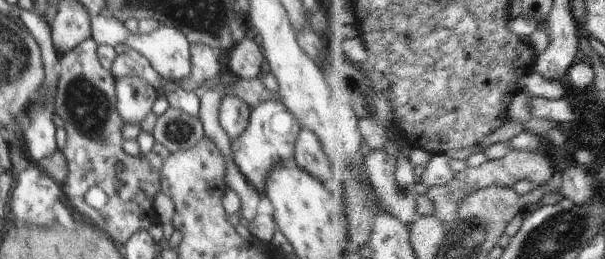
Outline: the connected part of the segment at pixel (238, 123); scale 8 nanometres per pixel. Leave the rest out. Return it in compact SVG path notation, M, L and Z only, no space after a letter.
M224 94L220 104L219 125L229 134L233 141L245 129L249 120L249 107L241 98Z

